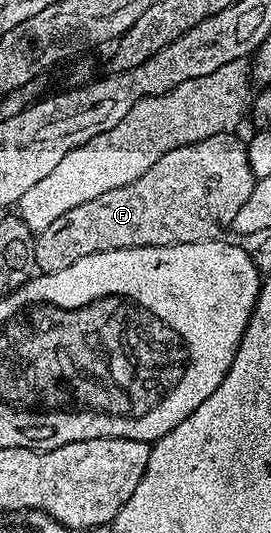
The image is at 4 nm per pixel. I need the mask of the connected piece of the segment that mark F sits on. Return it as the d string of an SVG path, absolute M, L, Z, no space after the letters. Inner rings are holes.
M222 132L192 142L189 146L175 148L159 156L159 160L155 160L155 164L151 164L143 176L119 188L111 188L95 200L87 200L87 204L79 204L71 208L71 212L63 212L59 220L53 221L36 235L35 260L38 271L42 274L60 272L62 268L71 268L75 260L96 254L99 250L174 246L220 239L221 230L228 231L232 227L239 208L243 208L247 196L251 196L255 181L246 139L233 133L237 132Z

